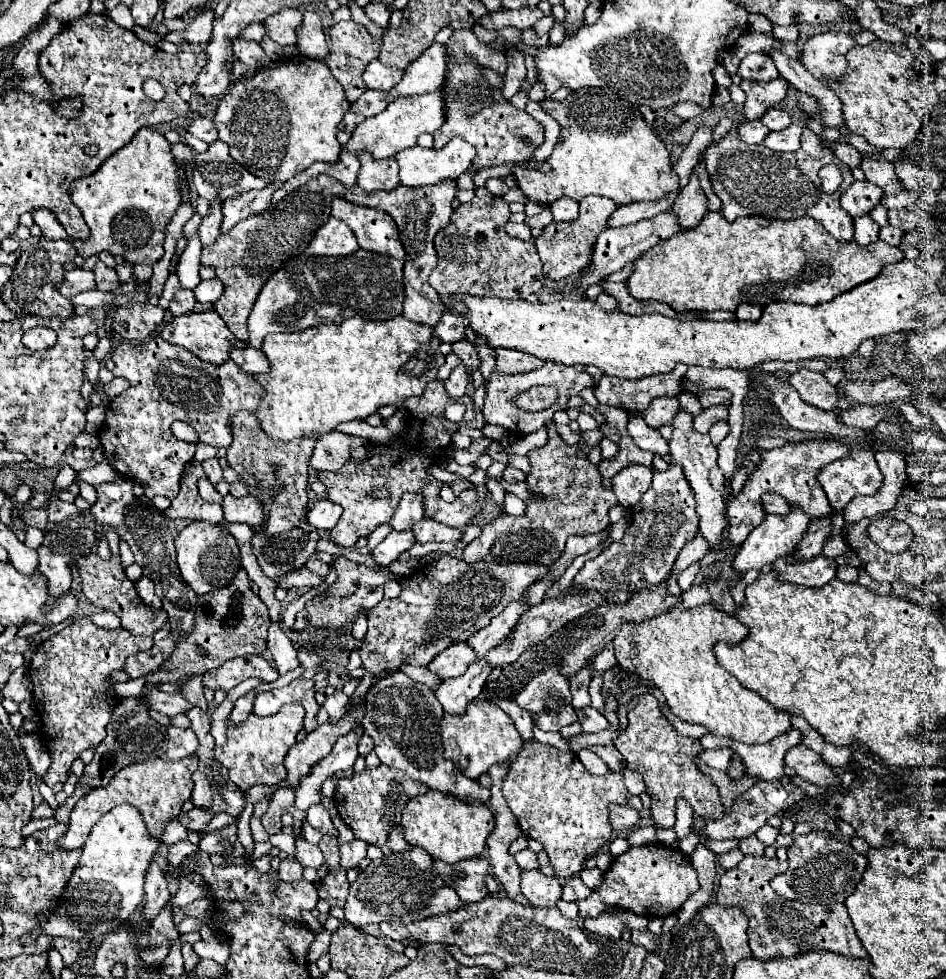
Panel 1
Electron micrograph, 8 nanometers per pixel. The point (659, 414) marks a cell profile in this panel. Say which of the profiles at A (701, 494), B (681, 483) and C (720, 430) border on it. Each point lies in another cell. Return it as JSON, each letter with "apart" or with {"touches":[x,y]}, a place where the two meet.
{"A":{"touches":[674,415]},"B":"apart","C":"apart"}

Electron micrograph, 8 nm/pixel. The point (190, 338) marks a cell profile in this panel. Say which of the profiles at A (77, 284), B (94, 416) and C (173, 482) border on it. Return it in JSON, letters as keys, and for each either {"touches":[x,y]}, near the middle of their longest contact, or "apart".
{"A":"apart","B":"apart","C":{"touches":[192,353]}}

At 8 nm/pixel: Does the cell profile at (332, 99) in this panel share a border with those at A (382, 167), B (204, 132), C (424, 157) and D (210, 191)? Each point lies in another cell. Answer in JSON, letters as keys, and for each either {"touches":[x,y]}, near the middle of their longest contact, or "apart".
{"A":"apart","B":{"touches":[216,128]},"C":"apart","D":{"touches":[240,163]}}

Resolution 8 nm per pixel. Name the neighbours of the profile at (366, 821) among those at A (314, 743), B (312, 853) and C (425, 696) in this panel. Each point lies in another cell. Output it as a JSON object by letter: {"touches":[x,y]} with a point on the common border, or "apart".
{"A":"apart","B":"apart","C":{"touches":[406,774]}}

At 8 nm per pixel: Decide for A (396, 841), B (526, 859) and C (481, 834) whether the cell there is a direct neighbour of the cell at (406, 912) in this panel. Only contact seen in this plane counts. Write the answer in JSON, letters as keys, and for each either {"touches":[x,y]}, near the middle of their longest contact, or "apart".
{"A":{"touches":[400,852]},"B":"apart","C":{"touches":[425,850]}}

